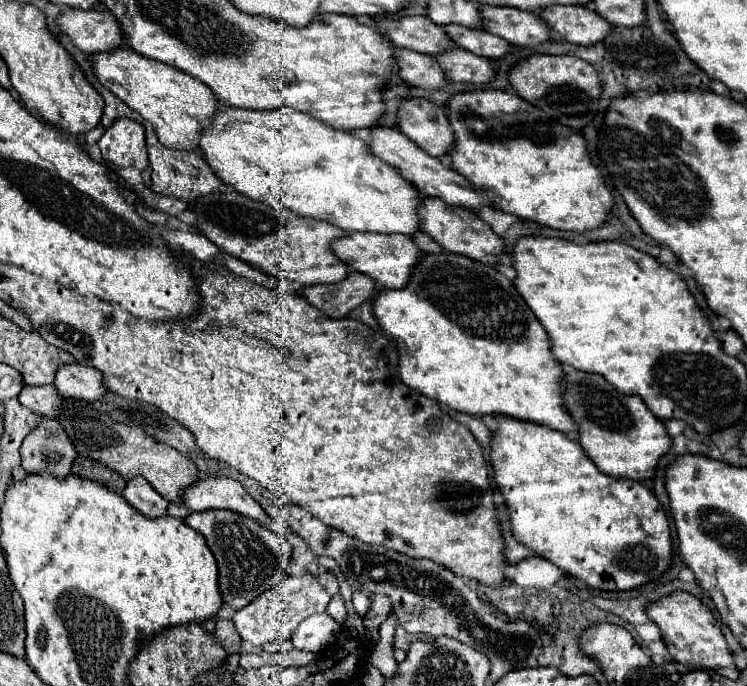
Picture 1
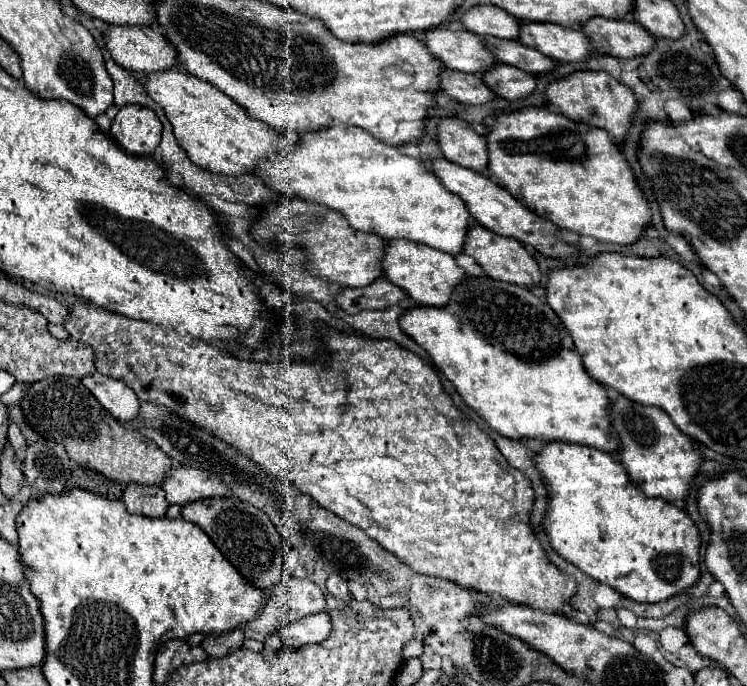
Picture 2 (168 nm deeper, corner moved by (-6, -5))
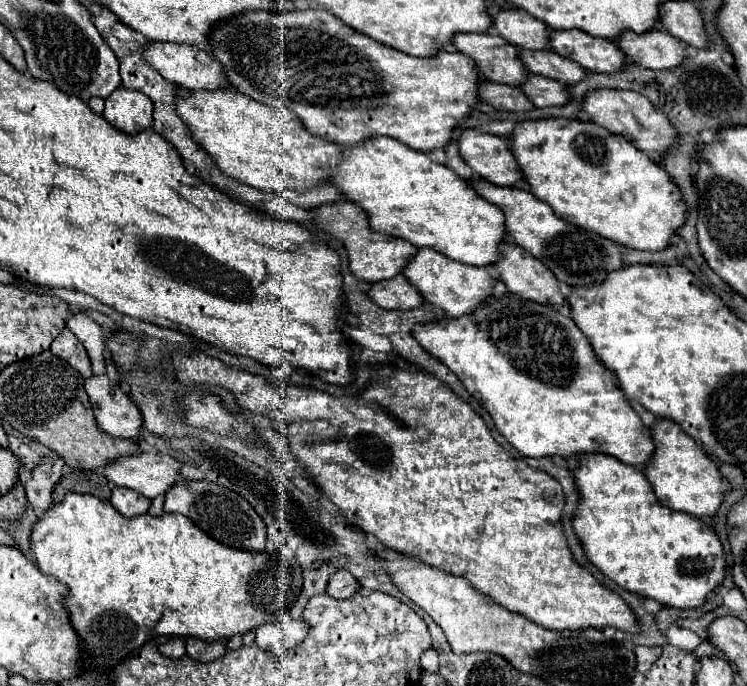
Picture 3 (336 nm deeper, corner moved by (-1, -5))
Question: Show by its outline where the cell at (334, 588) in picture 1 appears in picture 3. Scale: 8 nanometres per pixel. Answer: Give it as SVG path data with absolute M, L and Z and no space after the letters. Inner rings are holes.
M338 569L330 581L328 581L328 589L326 593L334 599L350 599L354 593L360 591L358 581L352 577L352 573L348 573L346 569Z

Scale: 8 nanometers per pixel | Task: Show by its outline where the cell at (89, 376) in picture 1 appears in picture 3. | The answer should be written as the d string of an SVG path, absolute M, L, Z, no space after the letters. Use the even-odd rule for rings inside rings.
M108 375L90 377L84 383L90 397L96 421L102 431L138 441L142 435L142 413L132 403L128 393L118 387L118 381L112 381Z

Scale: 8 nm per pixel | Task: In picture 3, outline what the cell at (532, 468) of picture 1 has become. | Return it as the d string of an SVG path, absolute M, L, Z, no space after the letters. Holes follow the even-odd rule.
M592 453L578 457L580 469L572 471L580 487L580 507L574 517L574 529L582 539L586 557L612 581L616 581L626 591L644 595L648 599L660 601L666 607L696 609L702 607L708 595L722 585L728 571L728 555L710 525L692 515L678 515L676 511L662 507L656 501L654 489L646 475L630 467L616 457Z

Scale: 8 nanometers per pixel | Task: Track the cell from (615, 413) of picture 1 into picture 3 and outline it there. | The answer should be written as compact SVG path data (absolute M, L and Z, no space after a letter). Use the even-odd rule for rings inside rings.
M660 419L650 431L656 443L656 453L646 465L644 473L654 487L658 501L674 511L684 511L694 517L716 517L724 501L724 493L728 491L718 465L702 451L702 447L698 447L690 435L682 433L674 421Z

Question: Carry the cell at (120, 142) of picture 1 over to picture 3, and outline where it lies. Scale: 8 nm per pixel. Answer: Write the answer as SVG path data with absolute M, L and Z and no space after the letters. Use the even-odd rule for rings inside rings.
M118 87L106 97L102 115L112 127L124 133L138 133L152 125L152 101L146 93Z

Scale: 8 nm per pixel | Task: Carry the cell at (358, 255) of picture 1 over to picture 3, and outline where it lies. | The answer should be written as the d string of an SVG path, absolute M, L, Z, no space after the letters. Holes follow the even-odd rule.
M428 247L418 249L416 257L410 259L402 273L422 293L426 303L442 309L448 317L462 317L466 313L472 313L478 305L482 305L482 301L488 301L488 297L494 295L494 285L498 283L498 279L494 279L484 267L472 267L452 261Z

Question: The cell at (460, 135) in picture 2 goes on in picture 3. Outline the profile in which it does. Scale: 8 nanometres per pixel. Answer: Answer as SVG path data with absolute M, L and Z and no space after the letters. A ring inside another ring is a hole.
M464 129L460 137L460 153L482 179L494 185L514 187L524 179L514 161L510 143L502 137L478 129Z

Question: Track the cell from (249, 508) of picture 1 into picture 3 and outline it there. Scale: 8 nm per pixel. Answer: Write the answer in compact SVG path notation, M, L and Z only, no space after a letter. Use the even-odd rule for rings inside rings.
M136 453L128 457L118 457L104 465L102 473L112 485L128 487L154 499L176 481L180 463L170 455L160 453Z

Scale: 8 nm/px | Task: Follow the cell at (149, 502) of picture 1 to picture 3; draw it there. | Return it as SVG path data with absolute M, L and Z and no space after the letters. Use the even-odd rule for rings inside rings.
M114 487L110 495L110 505L124 517L136 517L144 515L150 507L150 499L142 497L140 493L126 489L126 487Z

